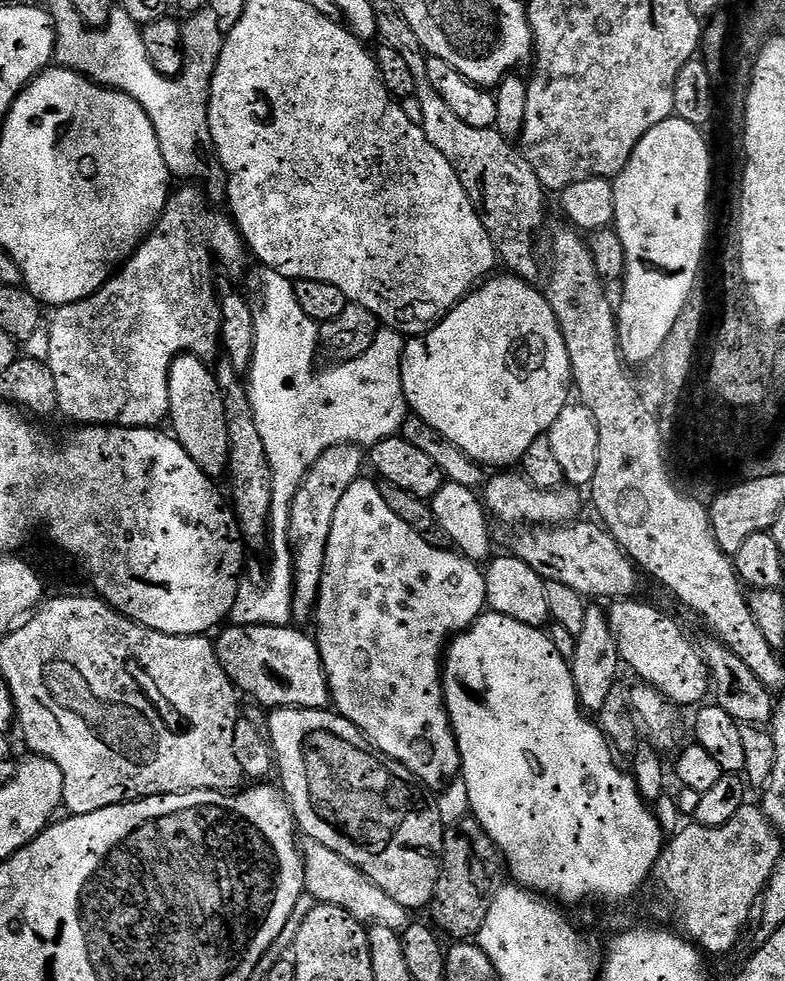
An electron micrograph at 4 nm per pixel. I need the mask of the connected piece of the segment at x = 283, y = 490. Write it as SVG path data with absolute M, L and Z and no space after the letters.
M263 266L257 267L252 284L256 287L254 296L254 358L252 368L246 374L248 396L254 406L258 422L258 434L266 446L266 458L270 458L272 471L272 519L270 521L270 553L272 561L268 564L268 577L264 584L241 583L234 598L232 624L246 626L274 626L282 628L293 623L292 619L292 551L288 545L290 530L290 506L294 494L304 484L306 474L318 462L326 450L339 444L371 446L379 440L385 440L401 431L404 419L409 415L408 399L404 396L402 386L402 358L404 357L405 337L391 330L381 330L374 346L353 360L341 360L333 363L333 368L325 372L316 372L316 348L321 347L320 329L310 318L306 318L302 306L298 306L296 289L293 281L280 276L274 270Z

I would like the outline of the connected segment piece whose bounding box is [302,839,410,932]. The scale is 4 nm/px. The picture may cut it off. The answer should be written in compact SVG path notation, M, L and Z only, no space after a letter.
M305 839L302 844L302 855L304 858L304 886L306 892L314 897L321 904L338 906L346 910L346 914L353 916L365 926L381 924L390 930L400 932L408 927L410 923L409 909L398 906L386 890L378 890L358 866L346 862L342 854L334 854L327 846L322 846L322 842L314 842Z

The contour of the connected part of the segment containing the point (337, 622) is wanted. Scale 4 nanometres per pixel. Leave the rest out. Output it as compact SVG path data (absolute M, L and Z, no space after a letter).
M367 478L355 480L346 490L346 494L342 494L342 502L338 502L338 511L334 514L334 526L330 526L330 542L326 546L326 566L322 574L320 597L316 603L314 639L322 654L322 666L326 670L335 711L350 722L354 722L354 726L358 726L358 730L362 730L366 739L383 756L406 766L406 770L410 770L410 774L415 776L425 789L436 788L435 790L440 790L461 775L460 751L456 745L456 739L452 733L452 723L444 705L442 657L446 651L446 645L452 637L459 636L460 633L467 630L485 611L488 602L486 582L481 565L477 561L467 560L459 552L449 550L447 547L445 547L446 549L435 548L431 544L433 542L431 539L421 536L409 524L402 522L402 518L398 518L398 514L394 514L394 510L390 510L390 506L386 506L386 498L382 498L380 493L380 484L375 479L372 480L367 480Z

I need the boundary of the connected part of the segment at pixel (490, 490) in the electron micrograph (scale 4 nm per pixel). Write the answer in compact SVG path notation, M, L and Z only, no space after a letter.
M500 470L489 475L482 484L485 508L493 517L512 526L563 526L571 524L580 512L581 493L572 486L539 488L516 470Z

